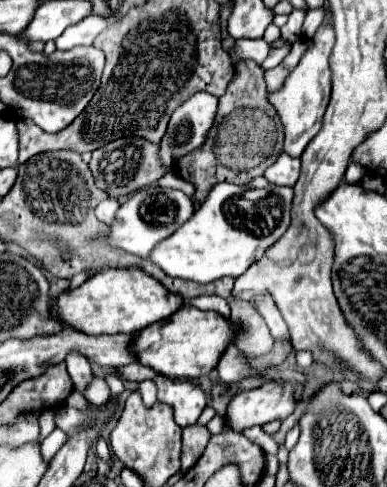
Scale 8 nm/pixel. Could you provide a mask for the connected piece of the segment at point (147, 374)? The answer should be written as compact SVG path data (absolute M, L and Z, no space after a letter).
M129 364L129 366L121 366L119 368L119 372L123 374L123 378L127 378L127 380L133 380L133 382L143 382L143 380L147 380L147 378L157 378L157 376L161 376L159 372L155 372L153 368L149 368L149 366L143 366L143 364Z

